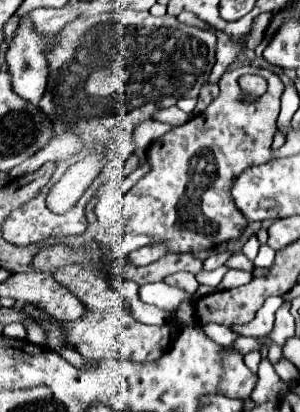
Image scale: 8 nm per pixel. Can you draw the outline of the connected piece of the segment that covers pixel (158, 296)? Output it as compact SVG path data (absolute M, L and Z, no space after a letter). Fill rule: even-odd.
M161 281L139 287L139 299L143 303L163 307L163 310L169 312L174 310L174 305L178 305L178 300L181 303L181 301L192 300L193 297L194 294L189 295L186 291L161 283Z

